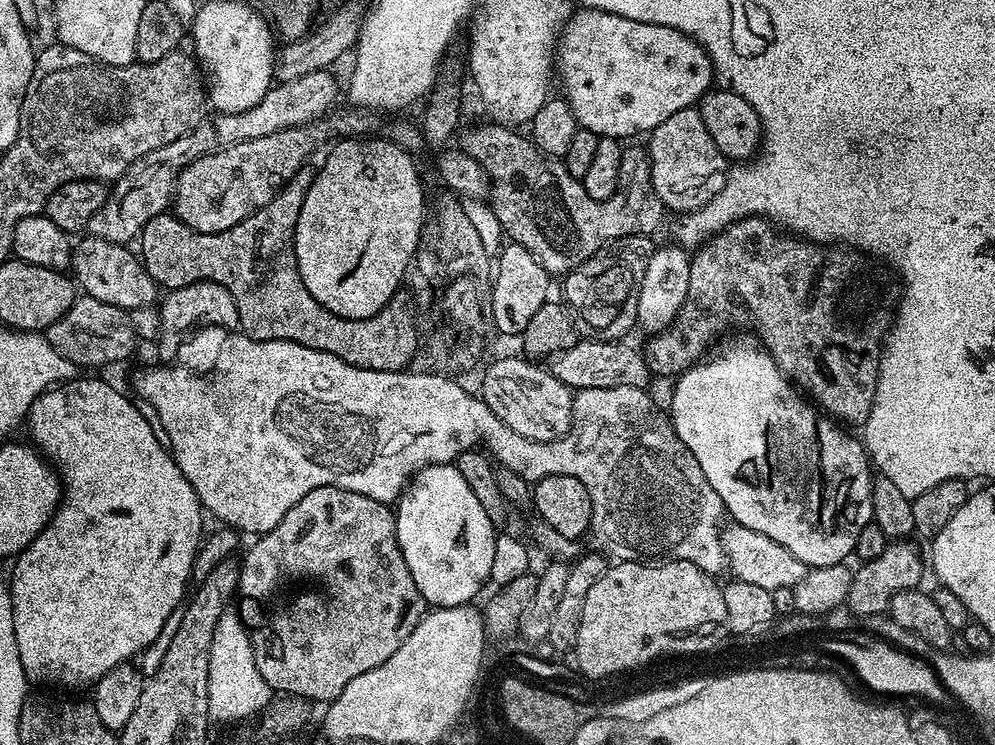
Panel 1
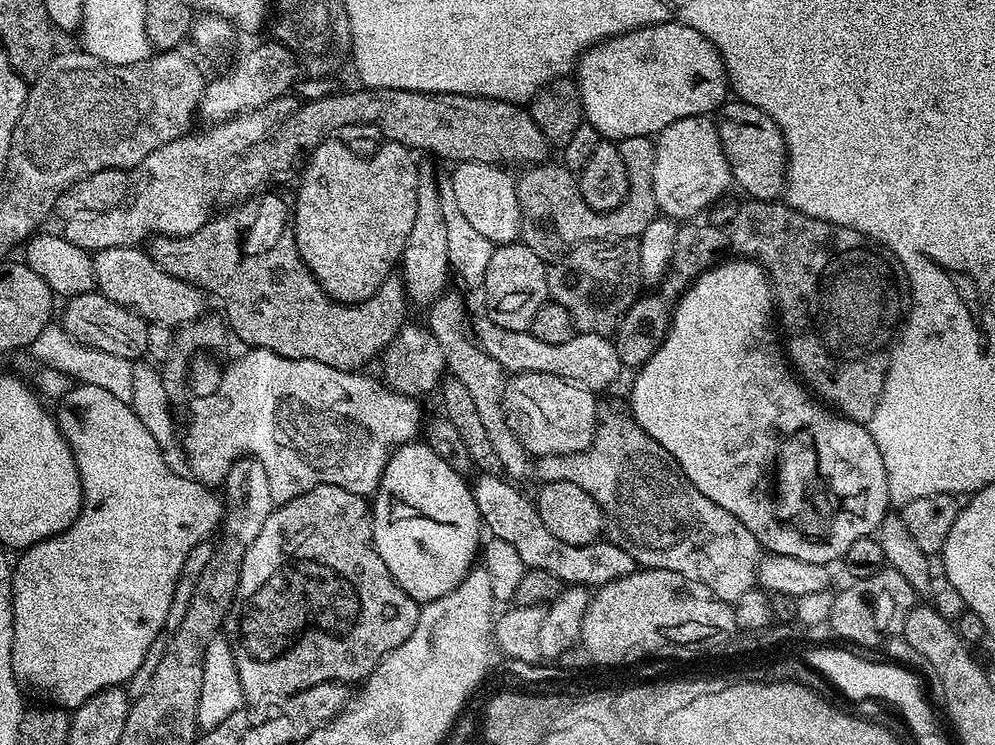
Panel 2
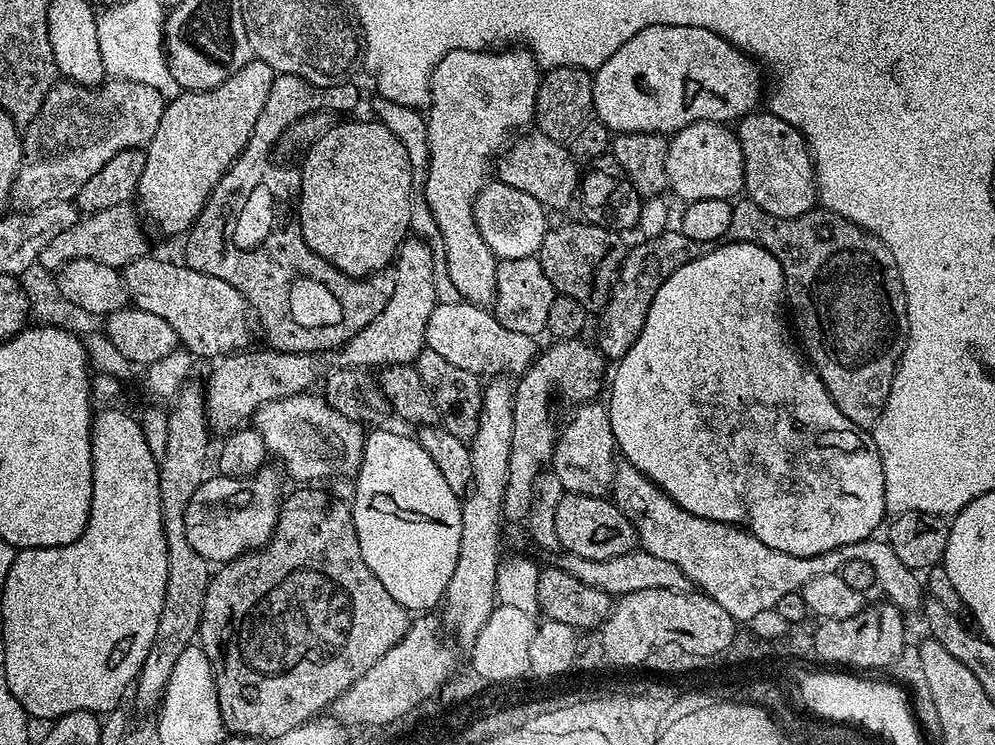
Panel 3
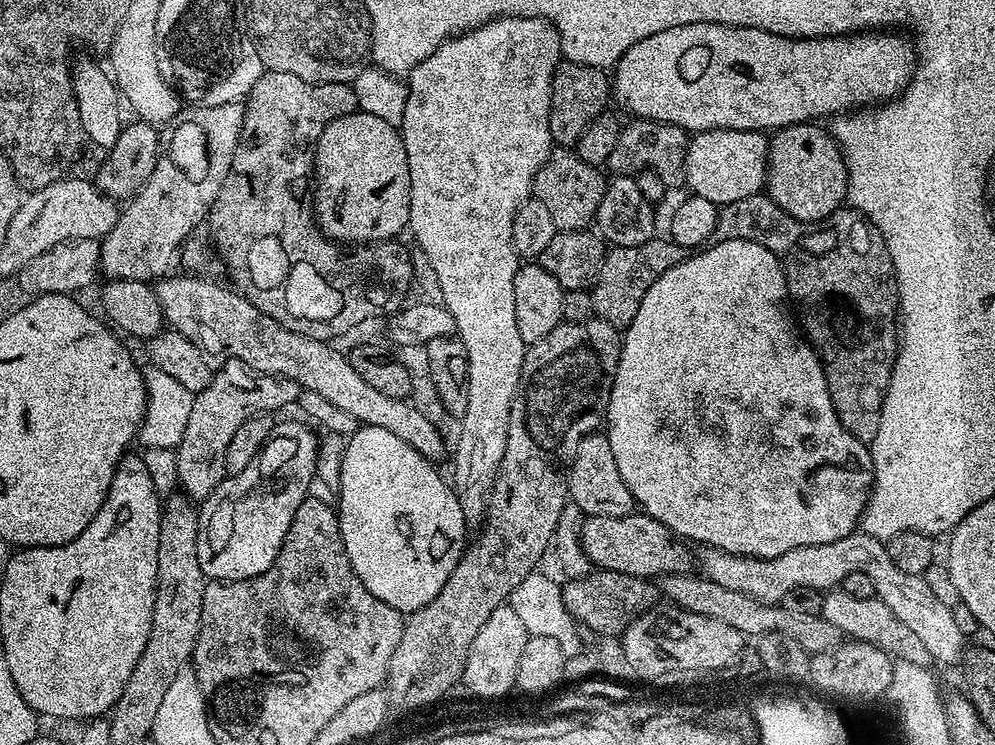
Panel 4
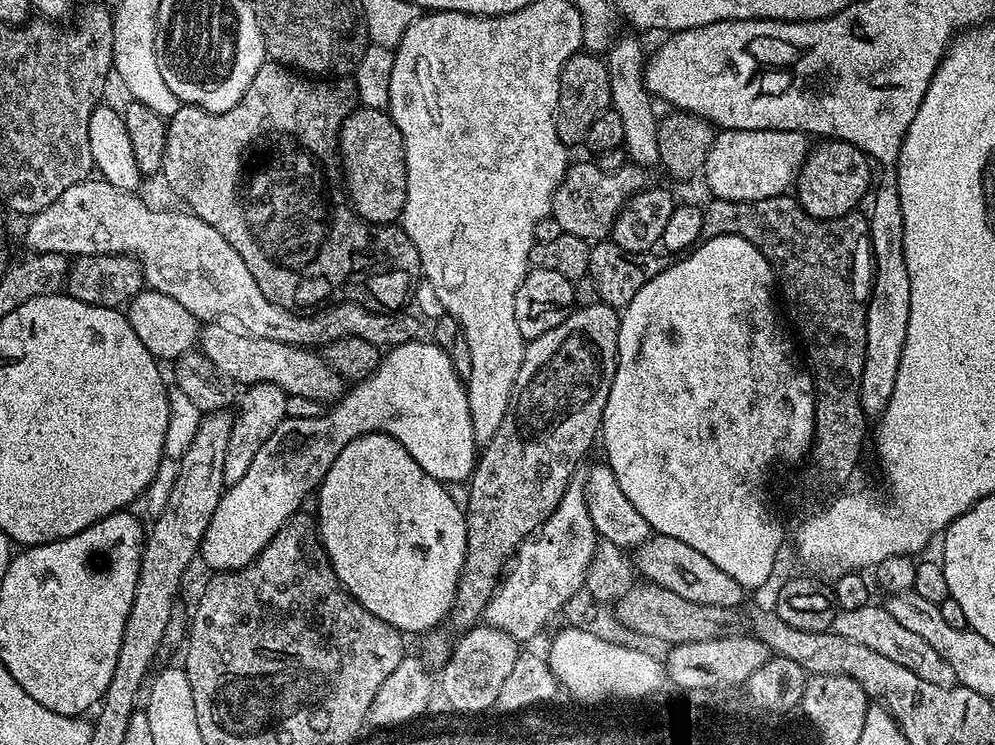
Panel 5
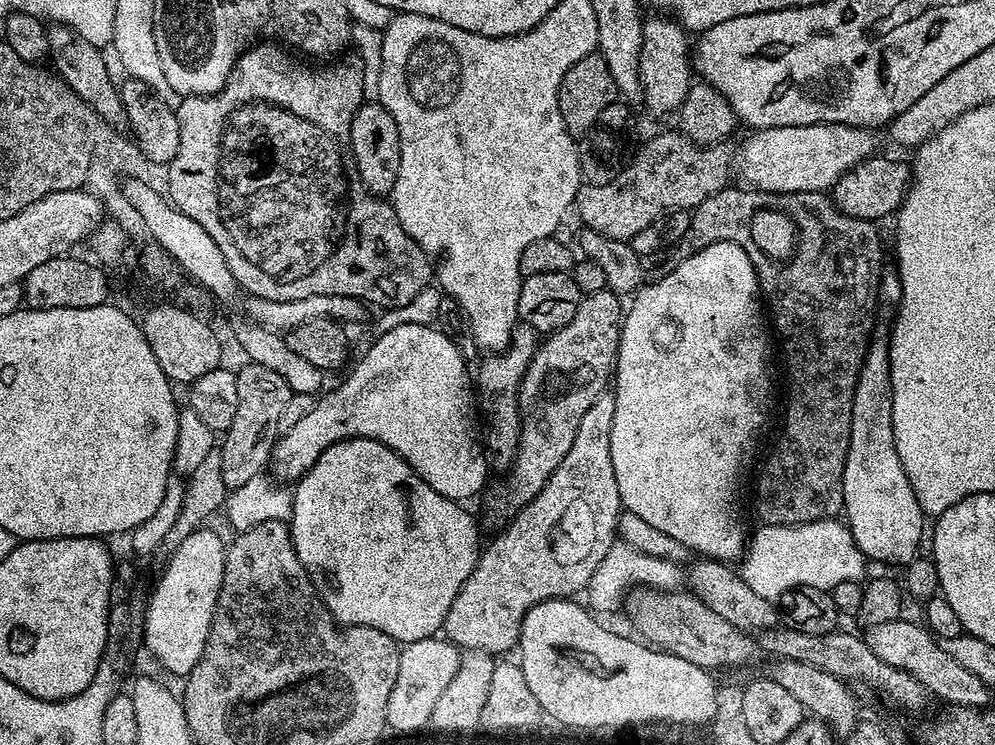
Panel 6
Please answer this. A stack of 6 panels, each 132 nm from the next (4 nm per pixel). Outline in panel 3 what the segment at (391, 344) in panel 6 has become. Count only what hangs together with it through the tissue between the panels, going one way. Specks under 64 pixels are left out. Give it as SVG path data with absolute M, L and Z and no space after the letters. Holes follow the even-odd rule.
M271 466L259 468L255 476L209 475L194 490L194 498L186 506L184 525L188 527L188 541L202 558L219 566L244 552L262 548L276 533L276 523L282 503L281 473Z

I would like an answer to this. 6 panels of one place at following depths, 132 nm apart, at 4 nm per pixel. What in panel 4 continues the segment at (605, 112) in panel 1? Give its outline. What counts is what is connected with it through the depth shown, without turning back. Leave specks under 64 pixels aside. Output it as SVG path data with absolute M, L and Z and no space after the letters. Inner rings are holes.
M694 22L650 34L650 38L634 42L634 46L630 46L614 66L610 85L615 102L617 100L626 111L633 112L633 117L641 120L673 124L689 134L711 128L764 132L788 128L792 124L807 124L813 118L820 118L816 116L835 118L845 110L859 110L893 100L911 82L915 70L913 41L907 35L892 30L795 40L793 36L779 36L757 28Z

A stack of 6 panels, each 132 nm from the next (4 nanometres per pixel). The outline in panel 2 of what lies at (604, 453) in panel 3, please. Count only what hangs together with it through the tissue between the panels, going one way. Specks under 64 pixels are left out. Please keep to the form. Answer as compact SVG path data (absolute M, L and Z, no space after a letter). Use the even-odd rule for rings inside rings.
M518 372L507 381L504 410L508 424L526 452L533 457L569 456L585 452L594 442L597 393L554 374Z

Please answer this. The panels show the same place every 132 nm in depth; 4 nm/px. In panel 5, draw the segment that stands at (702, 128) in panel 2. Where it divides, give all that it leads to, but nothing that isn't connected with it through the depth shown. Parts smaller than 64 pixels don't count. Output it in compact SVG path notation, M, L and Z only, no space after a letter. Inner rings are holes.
M726 128L717 131L714 146L710 146L710 154L706 154L702 177L717 200L774 198L785 195L795 185L796 175L809 151L810 140L803 132Z

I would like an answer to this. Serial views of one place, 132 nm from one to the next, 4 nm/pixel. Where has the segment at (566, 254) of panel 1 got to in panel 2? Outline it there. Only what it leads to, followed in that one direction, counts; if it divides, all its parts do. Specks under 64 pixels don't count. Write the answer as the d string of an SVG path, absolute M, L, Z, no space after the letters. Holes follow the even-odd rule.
M635 136L619 141L618 147L628 171L628 199L622 202L622 206L609 212L589 208L580 193L579 179L563 163L541 162L535 167L528 166L523 169L522 184L516 184L516 188L523 202L530 202L530 198L536 199L536 214L540 218L540 224L536 224L536 228L534 224L528 224L528 237L524 240L530 242L523 243L528 248L534 246L541 260L545 261L554 254L563 253L569 248L569 244L593 236L599 236L602 240L613 240L616 236L639 237L646 230L646 226L650 226L650 222L657 219L658 209L654 198L655 139L651 136Z

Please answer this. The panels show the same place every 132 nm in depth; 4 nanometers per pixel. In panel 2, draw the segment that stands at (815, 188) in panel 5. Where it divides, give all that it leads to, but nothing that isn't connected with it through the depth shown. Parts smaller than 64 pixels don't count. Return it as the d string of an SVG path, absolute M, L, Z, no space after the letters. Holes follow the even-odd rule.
M732 98L719 109L716 129L722 150L732 167L735 187L740 187L745 192L743 195L753 200L779 201L786 192L788 147L784 141L784 131L776 125L774 118L748 103L747 99Z

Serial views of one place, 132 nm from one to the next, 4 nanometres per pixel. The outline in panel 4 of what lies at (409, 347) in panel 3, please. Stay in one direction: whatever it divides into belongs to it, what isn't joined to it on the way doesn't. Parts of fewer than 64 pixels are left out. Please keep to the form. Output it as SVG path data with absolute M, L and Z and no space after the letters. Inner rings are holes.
M225 360L219 368L213 373L205 390L195 393L188 423L176 450L179 487L189 499L196 502L208 497L227 475L226 449L237 427L250 417L274 414L288 404L293 405L300 393L299 385L292 380L250 371L249 365L243 360Z

